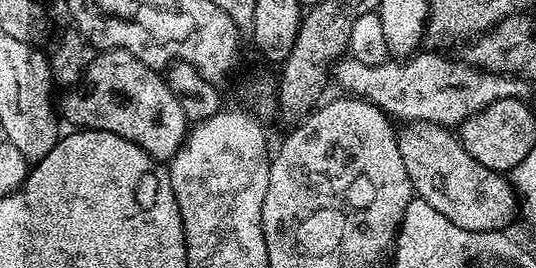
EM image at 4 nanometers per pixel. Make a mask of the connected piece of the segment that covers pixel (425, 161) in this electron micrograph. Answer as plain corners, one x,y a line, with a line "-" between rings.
409,122
398,131
399,155
403,158
403,166
407,166
407,178
411,178
414,193
427,202
427,206
435,206
443,218
451,218
455,226
463,226
463,230
476,232
500,232
508,229
508,224
519,216
519,197
517,189
508,175
493,172
487,166
475,162
471,154
462,146
460,139
453,136
448,127
440,124
422,124

